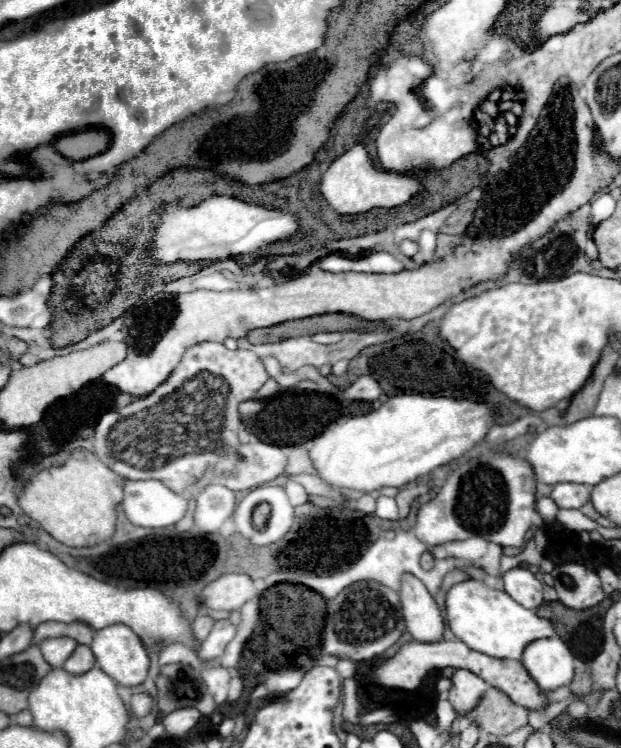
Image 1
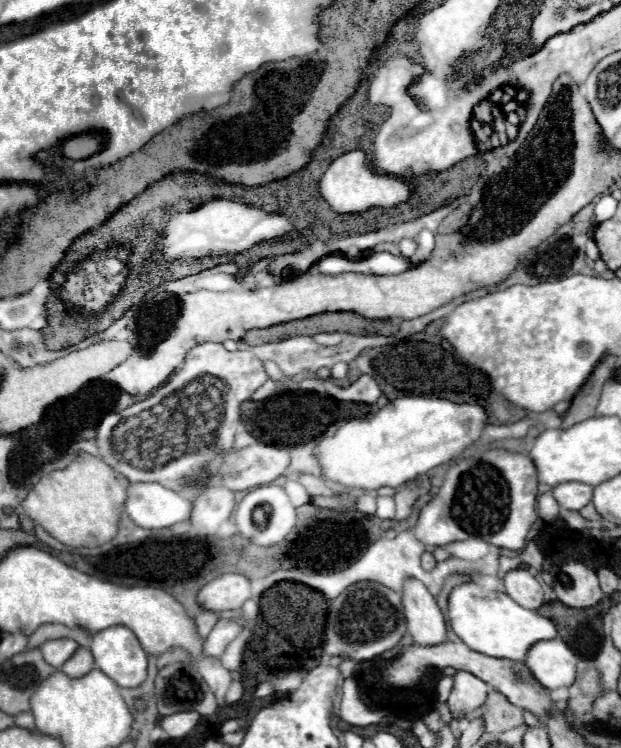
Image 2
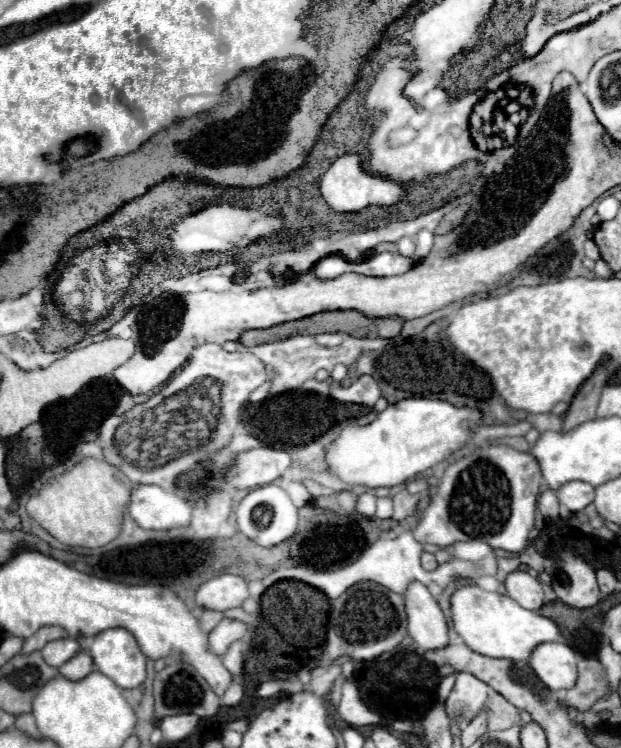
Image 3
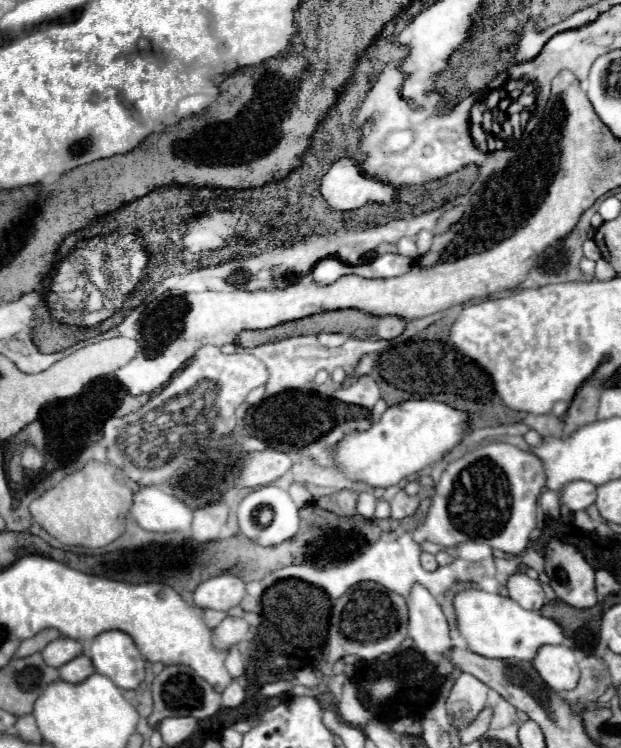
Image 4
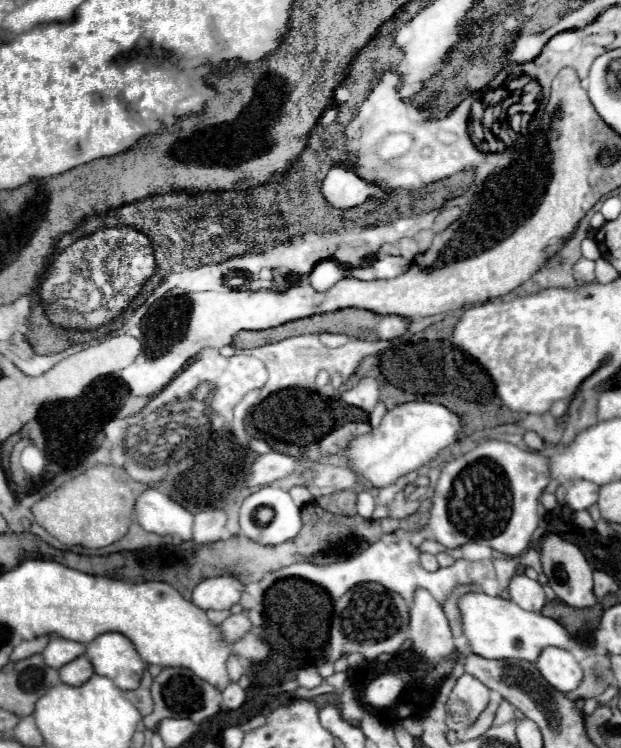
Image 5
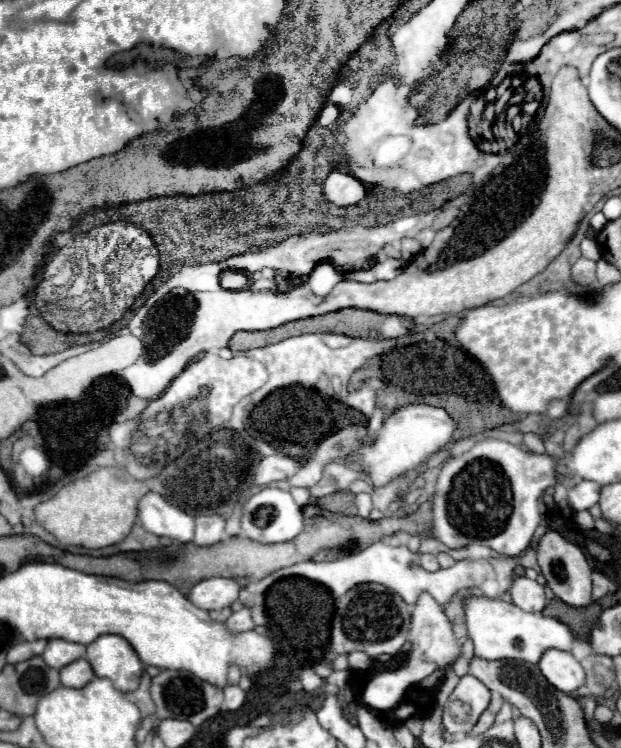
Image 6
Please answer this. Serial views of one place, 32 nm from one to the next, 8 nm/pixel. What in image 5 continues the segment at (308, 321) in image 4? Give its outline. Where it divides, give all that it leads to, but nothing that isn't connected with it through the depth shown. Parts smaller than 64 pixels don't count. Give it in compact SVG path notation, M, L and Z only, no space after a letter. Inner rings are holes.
M344 308L344 310L336 310L336 312L326 312L320 316L310 316L304 320L294 320L288 324L280 324L276 328L268 328L268 330L256 330L256 332L238 332L232 346L234 348L258 348L270 342L278 342L290 336L300 336L300 334L320 334L320 332L338 332L338 334L346 334L352 338L384 338L384 340L394 340L398 336L402 336L406 332L408 320L400 318L400 316L380 316L380 314L372 314L372 312L364 312L358 308Z

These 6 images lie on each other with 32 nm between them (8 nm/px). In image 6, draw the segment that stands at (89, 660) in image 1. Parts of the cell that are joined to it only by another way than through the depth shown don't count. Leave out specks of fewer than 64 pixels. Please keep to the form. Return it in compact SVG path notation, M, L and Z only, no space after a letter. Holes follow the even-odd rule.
M86 658L74 660L72 664L68 664L60 670L60 680L68 688L82 688L92 678L94 678L94 672L92 672L92 666L88 664Z

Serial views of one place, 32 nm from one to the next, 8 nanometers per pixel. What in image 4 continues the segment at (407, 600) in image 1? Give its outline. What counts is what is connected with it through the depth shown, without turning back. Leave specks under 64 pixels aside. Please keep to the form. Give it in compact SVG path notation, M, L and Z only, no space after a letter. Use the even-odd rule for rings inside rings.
M414 584L406 598L408 604L408 636L414 640L416 650L424 656L438 656L452 648L450 628L438 600L422 586Z

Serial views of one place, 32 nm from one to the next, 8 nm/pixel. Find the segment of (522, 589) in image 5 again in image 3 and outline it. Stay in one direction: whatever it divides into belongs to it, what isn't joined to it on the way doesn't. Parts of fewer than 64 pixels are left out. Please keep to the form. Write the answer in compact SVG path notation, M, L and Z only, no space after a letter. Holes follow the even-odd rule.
M516 570L506 576L506 592L522 608L540 610L544 604L544 592L538 578L532 578L526 570Z

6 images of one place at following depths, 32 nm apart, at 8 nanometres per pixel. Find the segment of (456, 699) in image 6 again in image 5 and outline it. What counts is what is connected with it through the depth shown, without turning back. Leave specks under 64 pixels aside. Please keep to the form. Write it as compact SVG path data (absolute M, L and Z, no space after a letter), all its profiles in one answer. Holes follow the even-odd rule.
M462 674L456 680L456 686L450 692L450 698L446 702L448 726L454 732L466 730L486 708L488 696L490 696L490 690L480 680L476 680L470 674Z

